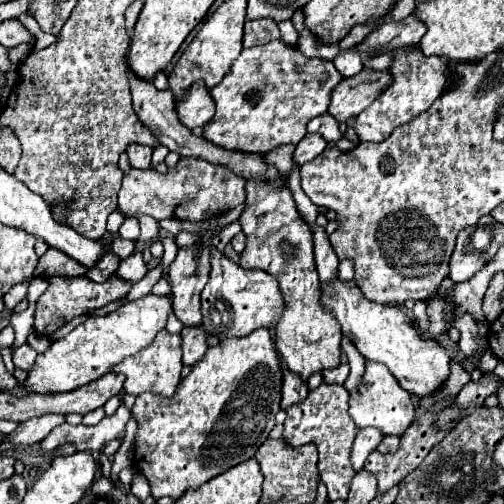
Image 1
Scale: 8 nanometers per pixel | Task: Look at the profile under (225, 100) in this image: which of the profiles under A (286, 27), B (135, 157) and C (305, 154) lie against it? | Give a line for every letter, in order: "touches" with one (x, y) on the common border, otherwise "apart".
A: touches (288, 41)
B: apart
C: touches (301, 139)

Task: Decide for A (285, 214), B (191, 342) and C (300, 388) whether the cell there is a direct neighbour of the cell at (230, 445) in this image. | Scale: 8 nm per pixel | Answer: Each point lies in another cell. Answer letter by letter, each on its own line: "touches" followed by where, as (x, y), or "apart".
A: touches (276, 348)
B: touches (203, 355)
C: touches (281, 387)

